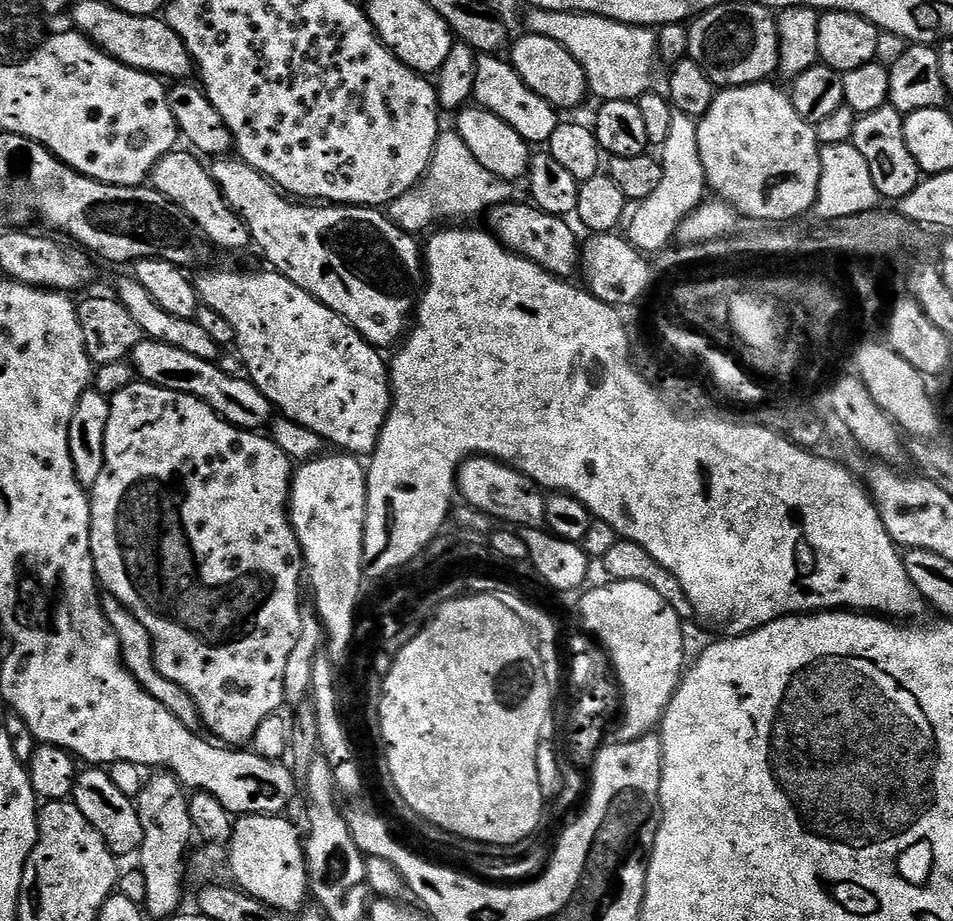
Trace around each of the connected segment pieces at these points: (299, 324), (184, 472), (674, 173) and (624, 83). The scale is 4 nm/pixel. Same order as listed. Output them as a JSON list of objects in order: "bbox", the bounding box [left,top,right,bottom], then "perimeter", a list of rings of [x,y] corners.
[{"bbox":[195,270,392,458],"perimeter":[[[212,270],[201,271],[195,277],[196,293],[200,295],[203,307],[218,310],[218,314],[222,314],[222,318],[226,318],[226,322],[230,322],[230,326],[234,326],[234,334],[236,335],[235,347],[237,349],[240,348],[240,356],[244,359],[244,368],[248,371],[245,372],[247,379],[251,380],[254,386],[258,386],[258,390],[262,390],[262,394],[266,394],[266,398],[272,403],[273,409],[283,419],[293,420],[295,424],[300,424],[306,430],[314,430],[314,434],[321,436],[331,447],[332,444],[336,447],[333,449],[343,450],[345,453],[355,454],[360,458],[367,457],[374,451],[376,439],[380,436],[382,426],[388,417],[388,411],[392,409],[390,368],[386,360],[380,357],[383,355],[381,355],[377,348],[369,340],[363,340],[342,316],[334,314],[334,310],[330,310],[330,306],[322,306],[322,302],[318,302],[318,298],[306,294],[306,290],[302,290],[302,286],[294,286],[294,282],[290,282],[290,278],[286,278],[283,272],[275,270],[267,270],[268,272],[208,271]]]},{"bbox":[90,382,306,750],"perimeter":[[[133,382],[133,383],[130,383],[130,384],[128,384],[128,385],[126,385],[126,387],[125,387],[125,388],[124,388],[124,389],[122,389],[122,390],[118,390],[118,392],[117,392],[117,393],[114,393],[114,394],[113,394],[113,395],[112,395],[112,396],[111,396],[111,397],[110,397],[110,399],[111,399],[111,402],[112,402],[112,405],[111,405],[111,406],[110,406],[110,422],[106,422],[106,458],[105,458],[105,459],[104,459],[104,461],[103,461],[103,462],[102,462],[102,474],[98,474],[98,482],[94,482],[94,486],[93,486],[93,487],[92,487],[92,489],[90,489],[90,499],[91,499],[91,502],[92,502],[92,521],[91,521],[91,522],[90,522],[90,546],[91,546],[91,547],[92,547],[92,561],[93,561],[93,562],[94,562],[94,566],[95,566],[95,567],[96,567],[96,579],[97,579],[97,581],[99,581],[99,583],[100,583],[100,584],[101,584],[101,585],[102,585],[102,588],[103,588],[103,591],[104,591],[104,592],[105,592],[105,593],[107,593],[107,595],[109,595],[109,596],[113,596],[113,597],[114,597],[114,598],[118,598],[118,602],[122,602],[122,603],[123,603],[123,604],[125,604],[125,605],[126,605],[126,606],[127,606],[127,608],[128,608],[128,609],[129,609],[129,610],[130,610],[130,611],[132,611],[132,613],[133,613],[133,614],[134,614],[134,618],[138,618],[138,622],[142,622],[142,626],[146,626],[146,630],[147,630],[147,631],[148,631],[148,633],[149,633],[149,634],[150,634],[150,635],[151,635],[151,636],[152,636],[152,645],[153,645],[153,646],[154,646],[154,658],[155,658],[155,659],[156,659],[156,665],[157,665],[157,666],[158,666],[158,670],[159,670],[159,671],[160,671],[160,672],[161,672],[161,673],[162,673],[162,674],[163,674],[163,676],[164,676],[164,677],[166,677],[166,679],[167,679],[167,680],[169,680],[169,681],[170,681],[170,682],[174,682],[174,683],[175,683],[175,684],[177,684],[177,685],[178,685],[178,686],[182,686],[182,690],[186,690],[186,694],[190,694],[190,698],[192,698],[192,699],[193,699],[193,700],[194,700],[194,706],[195,706],[195,707],[196,707],[196,709],[197,709],[197,710],[198,710],[198,714],[199,714],[199,715],[200,715],[200,722],[201,722],[201,725],[203,725],[203,727],[204,727],[204,728],[205,728],[205,729],[206,729],[206,728],[207,728],[207,727],[208,727],[208,728],[209,728],[209,730],[210,730],[210,731],[212,731],[212,732],[213,732],[213,734],[212,734],[212,733],[211,733],[211,735],[212,735],[212,736],[213,736],[213,737],[215,737],[215,739],[216,739],[216,740],[217,740],[217,741],[219,741],[219,743],[220,743],[220,744],[221,744],[221,745],[224,745],[224,746],[231,746],[231,747],[232,747],[232,748],[233,748],[233,749],[236,749],[236,750],[240,750],[240,749],[243,749],[243,748],[244,748],[244,747],[245,747],[245,746],[248,746],[248,745],[251,745],[251,743],[252,743],[252,739],[253,739],[253,738],[254,738],[254,734],[258,734],[258,726],[262,726],[262,722],[266,722],[266,718],[270,718],[270,717],[271,717],[271,716],[275,716],[275,715],[277,715],[277,713],[279,713],[279,712],[280,712],[280,711],[281,711],[281,709],[280,709],[280,707],[282,707],[282,708],[284,708],[284,707],[285,707],[285,704],[286,704],[286,703],[285,703],[285,698],[284,698],[284,691],[285,691],[285,690],[286,690],[286,661],[288,661],[288,659],[290,659],[290,653],[291,653],[291,652],[292,652],[292,651],[294,651],[294,642],[298,642],[298,634],[299,634],[299,633],[300,633],[300,631],[301,631],[301,630],[302,630],[302,618],[301,618],[301,617],[300,617],[300,610],[301,610],[301,607],[302,607],[302,601],[300,601],[300,580],[301,580],[301,584],[302,584],[302,577],[303,577],[303,576],[304,576],[304,575],[305,575],[305,572],[306,572],[306,569],[305,569],[305,566],[304,566],[304,552],[303,552],[303,550],[302,550],[302,549],[300,549],[300,543],[299,543],[299,542],[298,542],[298,538],[297,538],[297,537],[296,537],[296,535],[295,535],[295,534],[294,534],[294,530],[293,530],[293,529],[292,529],[292,517],[291,517],[291,515],[290,515],[290,497],[291,497],[291,494],[292,494],[292,478],[293,478],[293,475],[294,475],[294,462],[293,462],[293,461],[292,461],[292,459],[290,459],[290,458],[289,458],[289,457],[288,457],[288,456],[287,456],[287,455],[286,455],[286,454],[282,454],[282,450],[278,450],[278,446],[277,446],[277,445],[276,445],[276,443],[275,443],[275,442],[274,442],[274,441],[273,441],[273,440],[271,440],[271,439],[270,439],[270,438],[269,438],[269,437],[268,437],[268,436],[267,436],[267,435],[264,435],[264,434],[261,434],[261,433],[260,433],[260,432],[259,432],[259,431],[256,431],[256,430],[249,430],[249,429],[246,429],[246,428],[235,428],[235,427],[234,427],[234,425],[232,425],[232,424],[231,424],[231,423],[230,423],[230,422],[226,422],[226,421],[225,421],[225,420],[223,420],[223,419],[222,419],[222,417],[221,417],[221,416],[219,416],[219,414],[218,414],[218,413],[217,413],[217,412],[215,412],[215,410],[214,410],[214,409],[213,409],[213,408],[211,408],[211,407],[210,407],[210,406],[209,406],[209,404],[207,404],[207,403],[206,403],[206,402],[202,402],[202,401],[201,401],[201,400],[199,400],[199,399],[198,399],[198,398],[194,398],[194,397],[193,397],[193,396],[191,396],[191,395],[190,395],[190,394],[182,394],[182,393],[181,393],[181,392],[179,392],[179,391],[178,391],[178,390],[166,390],[166,389],[165,389],[165,388],[163,388],[163,387],[162,387],[162,386],[158,386],[158,385],[157,385],[157,384],[146,384],[146,383],[143,383],[143,382]]]},{"bbox":[626,116,708,254],"perimeter":[[[691,116],[673,119],[670,126],[670,138],[662,145],[662,183],[650,198],[635,205],[636,213],[627,221],[626,237],[643,254],[657,254],[676,240],[676,232],[690,213],[704,203],[708,179],[702,166],[702,154],[698,154],[697,121]]]},{"bbox":[524,8,660,100],"perimeter":[[[532,8],[524,16],[525,29],[534,34],[542,34],[542,38],[554,38],[554,42],[566,46],[574,58],[582,66],[588,79],[588,90],[593,97],[600,96],[605,100],[635,100],[653,91],[656,80],[656,60],[660,56],[660,42],[652,28],[642,28],[638,24],[623,24],[610,18],[602,18],[598,14],[585,12],[551,12],[545,8]]]}]

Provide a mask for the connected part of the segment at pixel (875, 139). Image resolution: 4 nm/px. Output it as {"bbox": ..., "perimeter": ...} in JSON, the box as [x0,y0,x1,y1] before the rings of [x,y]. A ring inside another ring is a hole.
{"bbox":[851,104,920,202],"perimeter":[[[884,104],[878,110],[859,117],[854,126],[851,143],[858,150],[858,154],[866,158],[870,175],[874,177],[874,186],[878,186],[885,201],[898,202],[920,185],[920,167],[918,162],[914,162],[914,154],[910,154],[910,149],[906,146],[904,116],[891,104]]]}

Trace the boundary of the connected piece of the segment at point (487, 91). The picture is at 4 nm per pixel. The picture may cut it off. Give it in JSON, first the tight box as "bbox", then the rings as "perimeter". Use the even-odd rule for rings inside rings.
{"bbox":[474,54,562,146],"perimeter":[[[484,54],[478,59],[478,74],[474,78],[474,100],[477,105],[502,118],[506,126],[510,126],[523,140],[527,140],[529,145],[544,146],[548,139],[554,134],[554,130],[562,122],[558,115],[558,109],[546,98],[538,98],[526,82],[516,71],[512,69],[511,63],[507,59],[496,54]]]}

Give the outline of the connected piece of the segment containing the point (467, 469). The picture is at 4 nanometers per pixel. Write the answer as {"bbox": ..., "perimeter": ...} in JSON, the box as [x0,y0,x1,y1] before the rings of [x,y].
{"bbox":[455,455,545,527],"perimeter":[[[471,455],[456,471],[455,487],[464,495],[463,503],[484,512],[493,521],[505,520],[508,526],[545,527],[545,493],[529,476],[524,476],[511,464],[490,456]]]}

